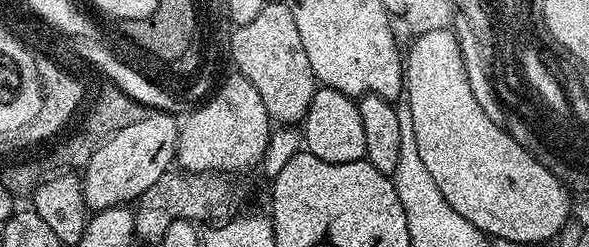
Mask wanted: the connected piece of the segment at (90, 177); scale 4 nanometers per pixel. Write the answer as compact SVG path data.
M150 113L135 125L118 129L100 144L82 169L84 201L89 212L135 204L176 163L180 123L175 114Z

